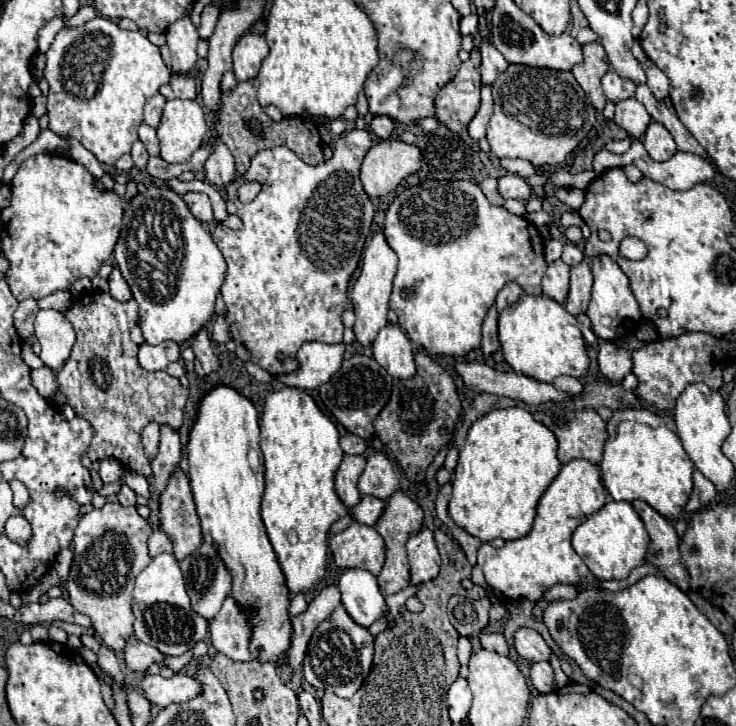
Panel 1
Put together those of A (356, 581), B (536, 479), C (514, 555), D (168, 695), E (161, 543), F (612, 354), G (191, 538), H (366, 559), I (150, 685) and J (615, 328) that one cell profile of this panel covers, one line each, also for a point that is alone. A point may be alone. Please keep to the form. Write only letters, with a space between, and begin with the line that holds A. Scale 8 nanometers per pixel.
A
B
C
D I
E
F
G
H
J

